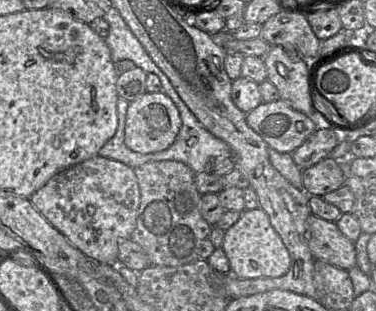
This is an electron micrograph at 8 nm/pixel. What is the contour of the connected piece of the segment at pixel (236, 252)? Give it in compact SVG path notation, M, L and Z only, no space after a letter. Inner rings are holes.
M260 207L242 212L240 219L225 231L221 249L229 260L231 273L238 278L281 277L290 269L290 254Z

